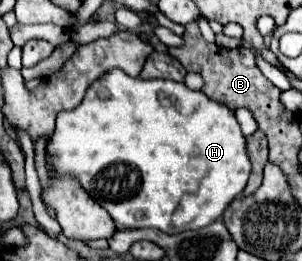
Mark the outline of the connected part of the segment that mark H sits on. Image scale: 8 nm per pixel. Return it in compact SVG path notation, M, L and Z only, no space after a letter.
M110 71L106 77L102 77L100 81L92 83L86 97L82 99L82 103L70 111L60 111L58 119L56 119L56 131L48 143L48 153L52 155L52 165L56 169L56 173L74 173L82 187L94 197L96 203L100 203L110 217L124 225L126 229L142 229L142 227L156 227L164 233L182 233L182 231L192 231L192 229L202 229L208 227L210 223L214 223L216 219L222 219L222 213L226 211L226 207L232 203L232 199L236 195L240 195L246 187L246 181L250 177L250 157L246 151L246 137L240 131L240 125L234 117L234 111L230 107L226 107L224 103L216 101L216 99L208 99L202 91L192 91L188 89L184 83L178 81L170 81L170 79L150 79L144 81L140 77L128 77L124 75L124 71Z

